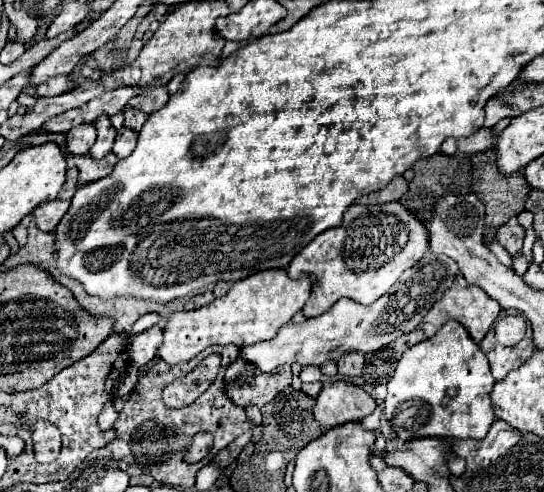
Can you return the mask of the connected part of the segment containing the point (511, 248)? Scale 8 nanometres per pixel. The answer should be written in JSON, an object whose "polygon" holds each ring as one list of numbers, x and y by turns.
{"polygon":[[513,217,513,219,509,219,503,227,497,229,497,241,499,241,511,255,515,255,515,253,521,251,521,235,523,235,523,233,525,233,525,231,519,227,517,217]]}

